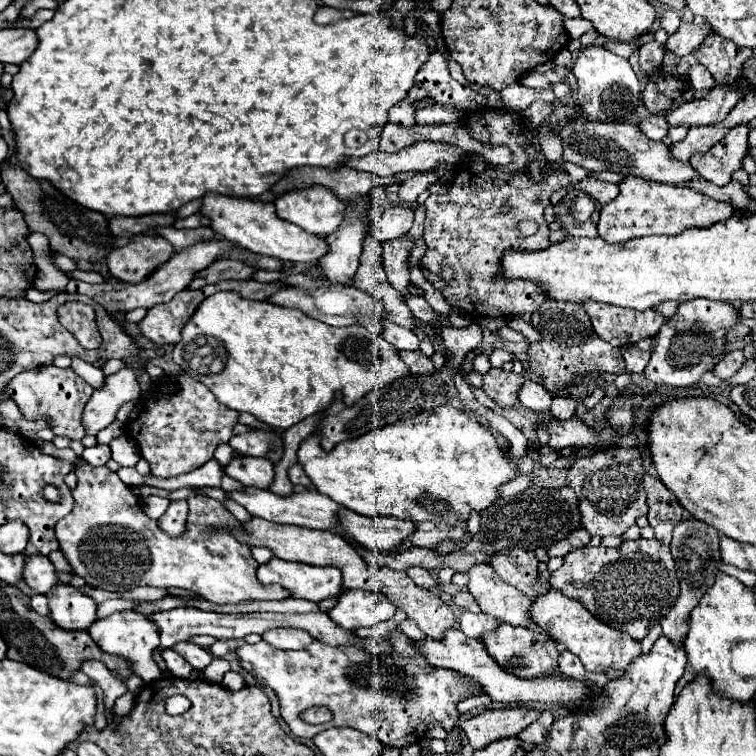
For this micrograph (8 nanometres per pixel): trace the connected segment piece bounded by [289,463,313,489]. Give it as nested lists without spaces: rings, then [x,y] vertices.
[[[297,463],[297,465],[293,465],[293,467],[289,469],[289,479],[291,479],[291,483],[293,483],[293,485],[301,483],[301,485],[305,485],[307,489],[313,489],[311,479],[305,475],[305,471],[303,471],[303,467],[299,467],[299,463]]]

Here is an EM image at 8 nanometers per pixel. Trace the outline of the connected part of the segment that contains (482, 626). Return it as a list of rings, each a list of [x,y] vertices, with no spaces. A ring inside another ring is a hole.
[[[463,611],[457,619],[459,629],[467,635],[467,637],[481,637],[481,633],[493,631],[499,621],[493,621],[493,617],[485,617],[485,613],[471,613],[471,611]]]

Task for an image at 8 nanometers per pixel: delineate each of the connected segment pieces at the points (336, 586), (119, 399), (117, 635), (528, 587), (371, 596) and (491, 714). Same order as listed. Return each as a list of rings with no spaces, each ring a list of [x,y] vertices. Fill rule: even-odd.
[[[273,557],[259,565],[257,579],[263,585],[281,585],[297,599],[323,601],[341,591],[341,571],[337,567],[313,567],[305,563],[289,563]]]
[[[123,367],[119,373],[107,377],[105,387],[95,391],[83,411],[83,427],[87,435],[97,435],[115,421],[119,407],[127,401],[139,399],[139,385],[135,373]]]
[[[137,611],[113,613],[107,619],[95,621],[89,627],[89,635],[93,637],[93,641],[97,641],[97,645],[105,653],[111,653],[111,655],[117,655],[117,657],[125,659],[131,665],[133,673],[139,675],[145,683],[151,683],[153,679],[161,677],[161,669],[153,661],[153,651],[161,645],[161,641],[159,641],[159,629],[151,621],[151,617],[145,617],[143,613],[137,613]]]
[[[515,547],[509,553],[497,553],[491,567],[503,581],[517,587],[531,599],[537,599],[541,593],[547,593],[551,589],[551,583],[541,579],[539,559],[531,551]]]
[[[345,591],[339,603],[329,611],[329,617],[345,629],[359,629],[389,621],[395,611],[397,607],[381,593]]]
[[[507,707],[507,709],[487,709],[469,721],[463,723],[463,731],[473,749],[481,749],[497,739],[515,737],[521,729],[533,723],[539,717],[539,711],[525,707]]]

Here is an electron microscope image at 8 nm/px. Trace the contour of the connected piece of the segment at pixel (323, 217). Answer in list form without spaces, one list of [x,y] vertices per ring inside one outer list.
[[[325,187],[295,189],[275,201],[277,215],[313,235],[333,233],[343,219],[343,201]]]

